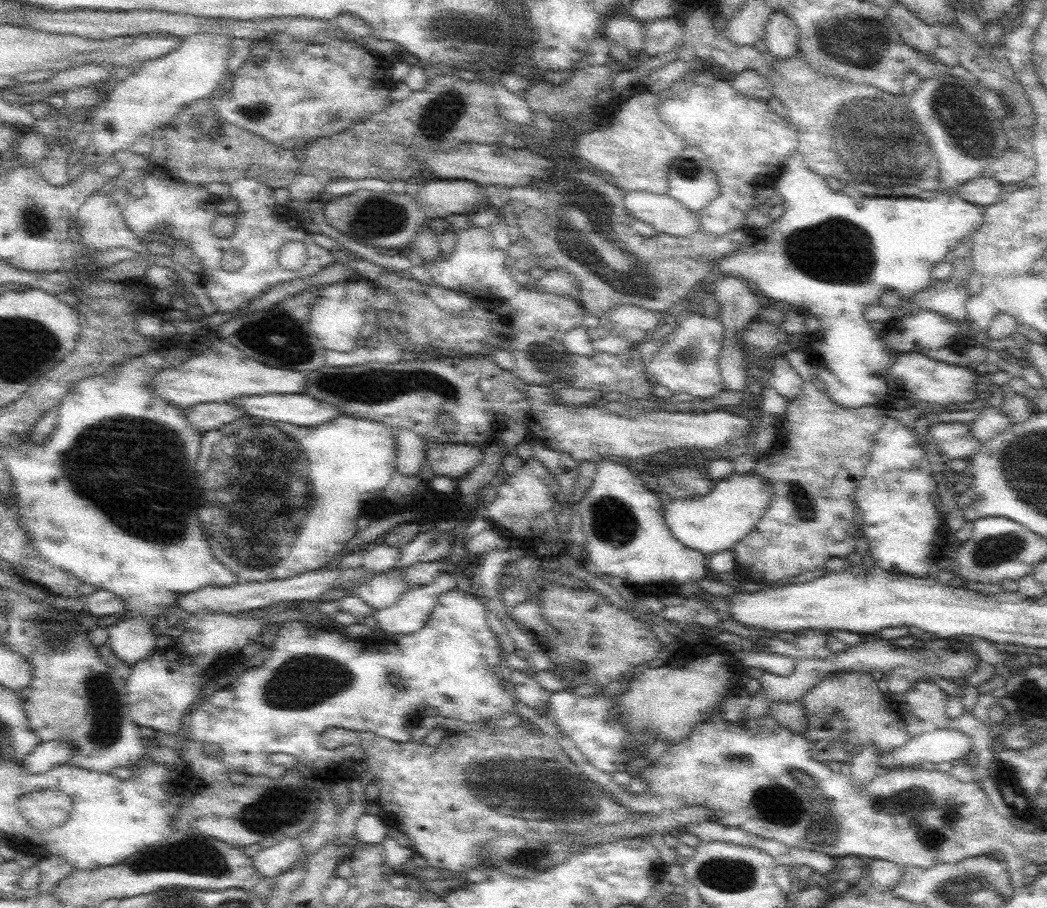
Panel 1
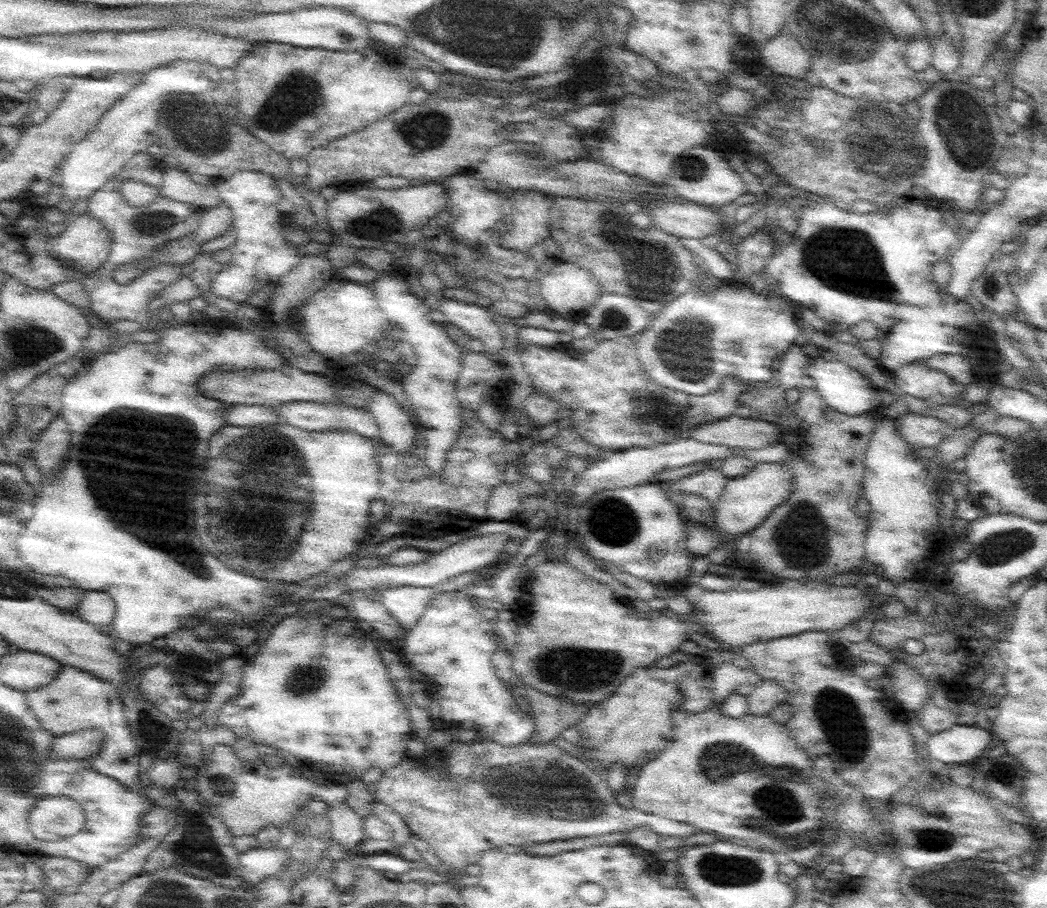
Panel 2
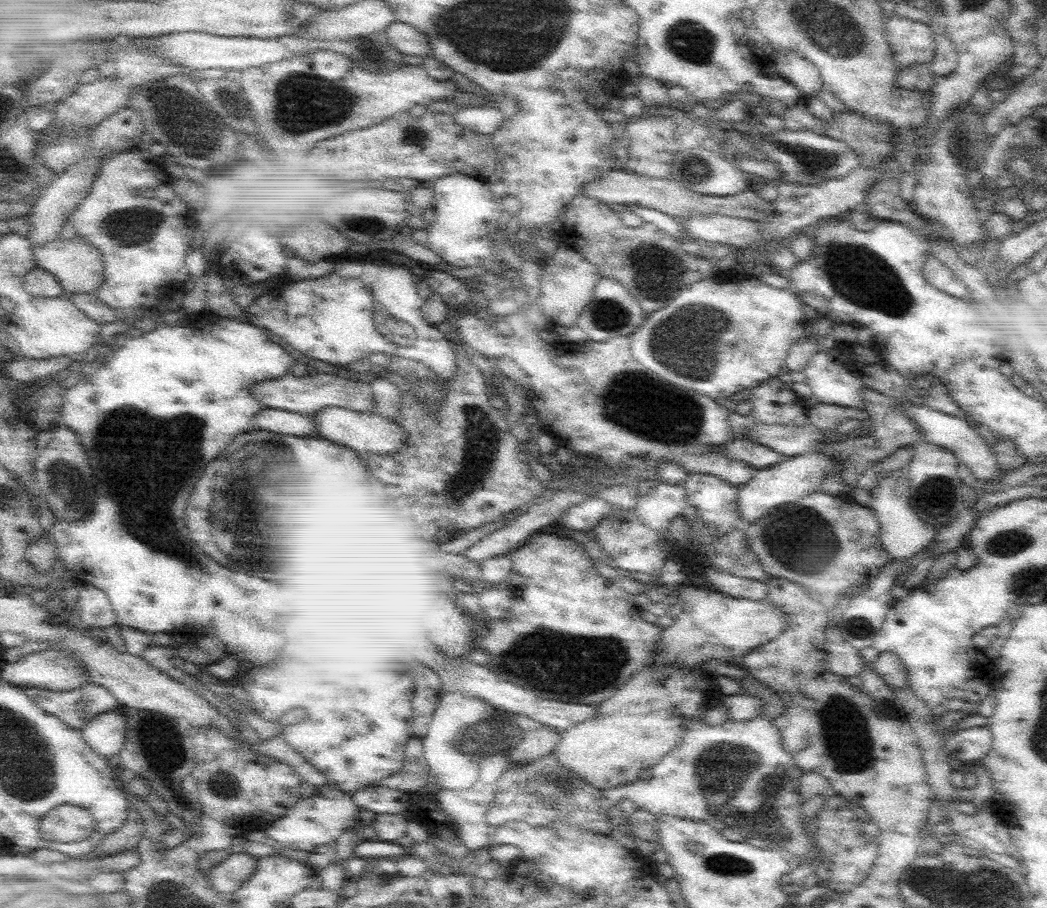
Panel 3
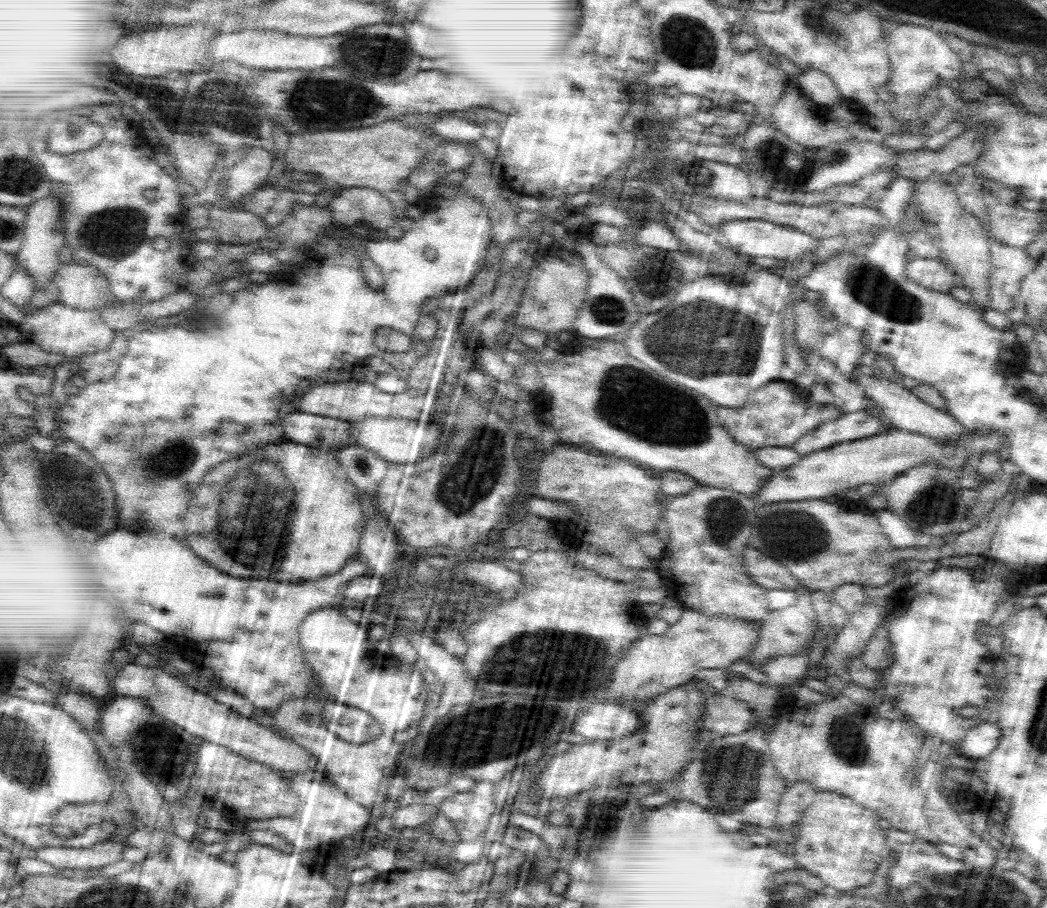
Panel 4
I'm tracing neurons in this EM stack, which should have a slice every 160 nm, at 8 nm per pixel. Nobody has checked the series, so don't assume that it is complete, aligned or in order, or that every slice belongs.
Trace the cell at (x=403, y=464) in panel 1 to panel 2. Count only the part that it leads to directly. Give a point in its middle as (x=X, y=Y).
(x=396, y=428)

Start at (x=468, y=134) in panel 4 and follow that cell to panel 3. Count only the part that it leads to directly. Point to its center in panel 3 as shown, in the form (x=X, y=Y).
(x=485, y=121)

